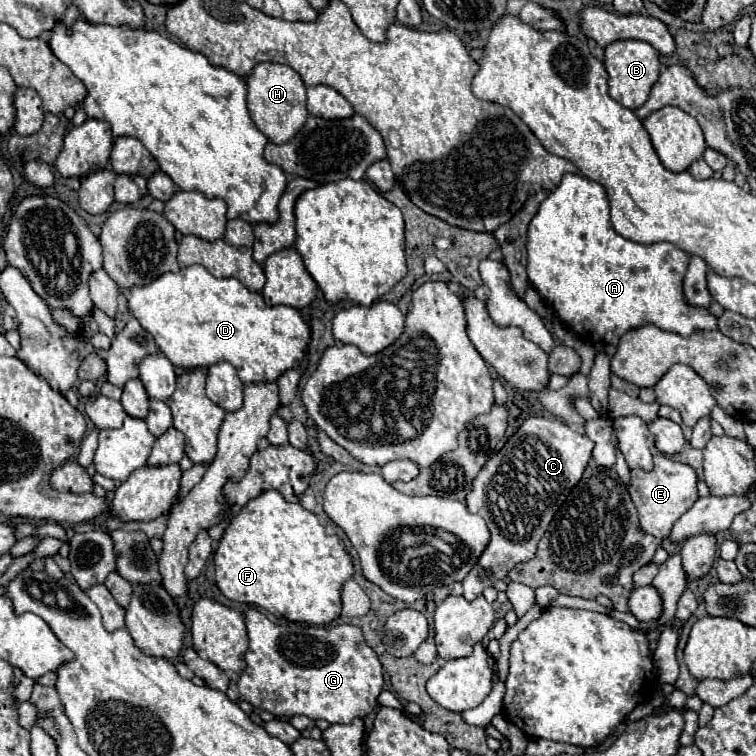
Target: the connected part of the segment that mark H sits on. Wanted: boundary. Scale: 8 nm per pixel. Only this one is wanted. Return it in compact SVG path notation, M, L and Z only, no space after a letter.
M262 62L258 64L252 74L248 76L248 110L258 126L258 130L272 142L282 144L288 142L306 122L308 110L306 110L306 86L298 72L294 72L286 64L272 64Z

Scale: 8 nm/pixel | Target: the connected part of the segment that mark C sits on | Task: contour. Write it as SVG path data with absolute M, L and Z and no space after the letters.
M532 416L522 422L518 432L496 456L488 458L466 496L468 510L482 516L490 530L488 546L462 580L462 596L466 600L474 600L484 588L494 586L498 580L508 576L514 564L528 562L536 554L536 546L548 530L554 514L582 478L592 458L592 448L594 442L584 434L574 432L562 420Z

